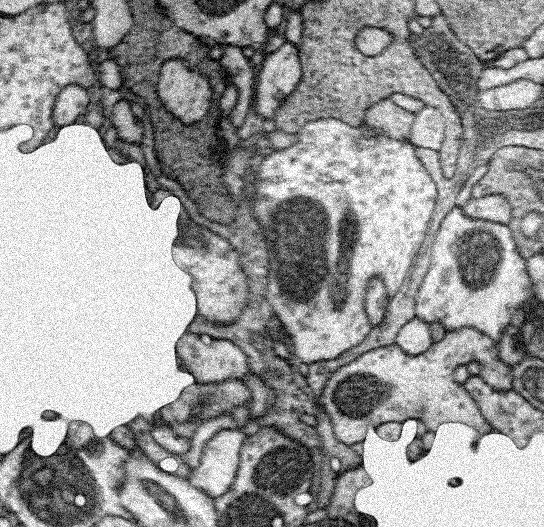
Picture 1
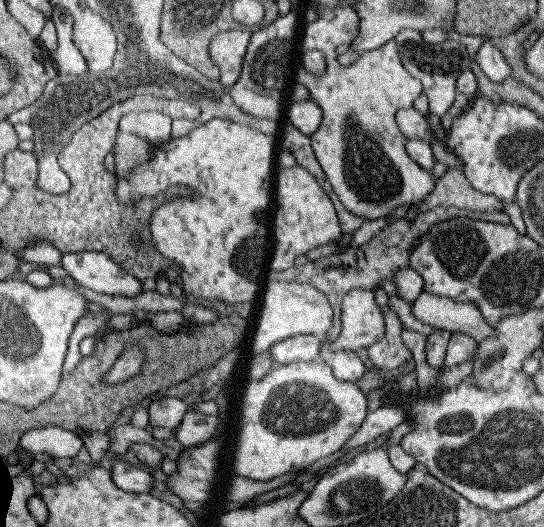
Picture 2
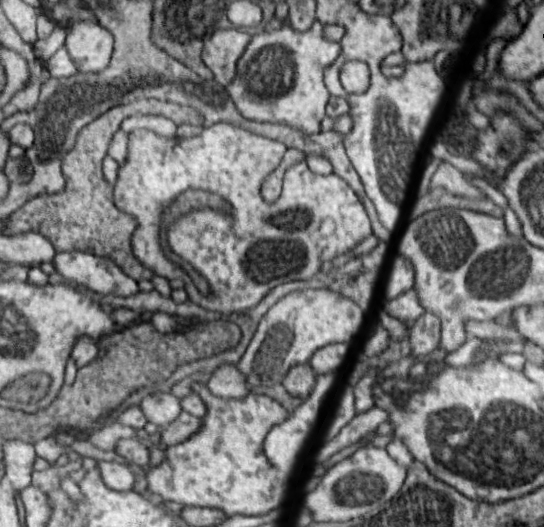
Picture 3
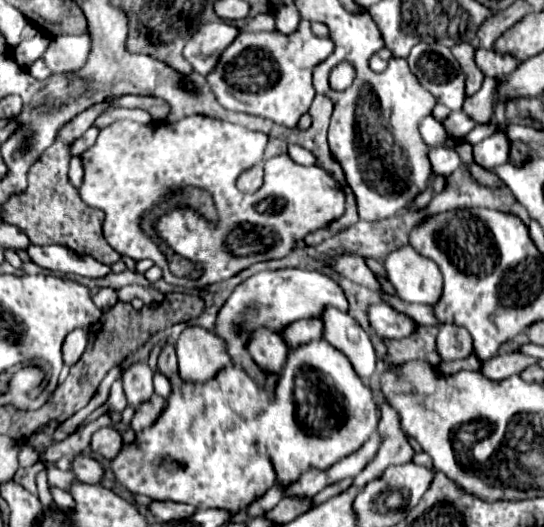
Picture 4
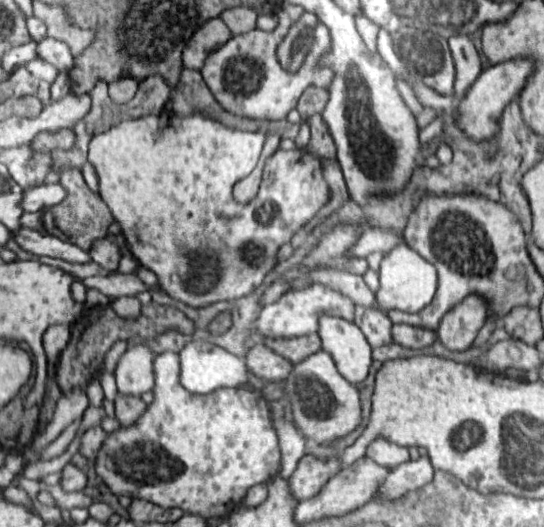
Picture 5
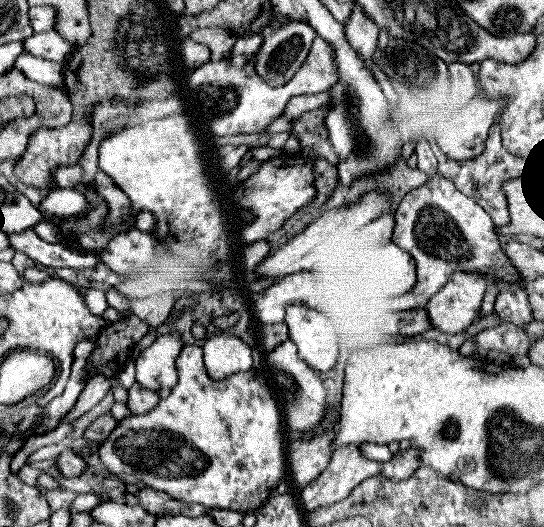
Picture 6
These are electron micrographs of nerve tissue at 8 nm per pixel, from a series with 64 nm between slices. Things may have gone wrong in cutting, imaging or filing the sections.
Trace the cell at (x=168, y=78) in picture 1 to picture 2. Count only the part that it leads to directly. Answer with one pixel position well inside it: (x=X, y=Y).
(x=130, y=364)

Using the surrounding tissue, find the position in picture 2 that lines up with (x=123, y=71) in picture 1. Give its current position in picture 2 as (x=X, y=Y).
(x=103, y=430)

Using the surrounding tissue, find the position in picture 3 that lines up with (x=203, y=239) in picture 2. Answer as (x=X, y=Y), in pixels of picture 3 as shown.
(x=213, y=244)

